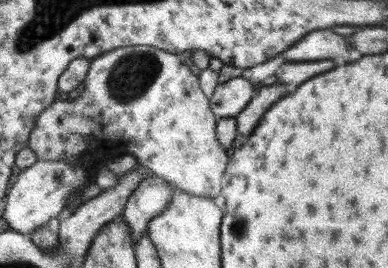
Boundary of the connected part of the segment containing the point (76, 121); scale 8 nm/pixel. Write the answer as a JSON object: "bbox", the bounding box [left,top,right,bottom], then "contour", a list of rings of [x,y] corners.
{"bbox":[28,46,229,198],"contour":[[[150,46],[118,47],[90,60],[82,84],[85,90],[79,98],[58,97],[38,114],[28,143],[38,160],[62,161],[90,151],[94,157],[92,164],[105,166],[119,155],[131,154],[139,165],[190,195],[215,198],[221,193],[229,160],[226,143],[217,137],[217,122],[221,119],[210,109],[209,99],[200,88],[198,76],[192,74],[178,54]]]}

